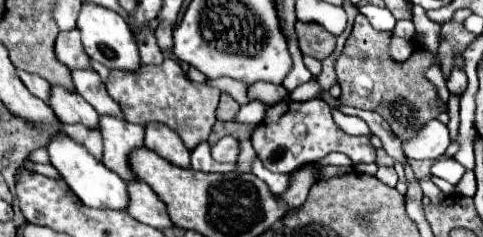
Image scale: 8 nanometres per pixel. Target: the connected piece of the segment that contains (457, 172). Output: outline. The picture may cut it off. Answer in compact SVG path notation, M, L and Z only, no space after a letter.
M439 159L439 161L433 163L431 173L433 173L435 177L441 177L441 179L449 181L451 185L457 185L457 183L461 181L465 169L463 169L463 165L459 165L455 159Z

